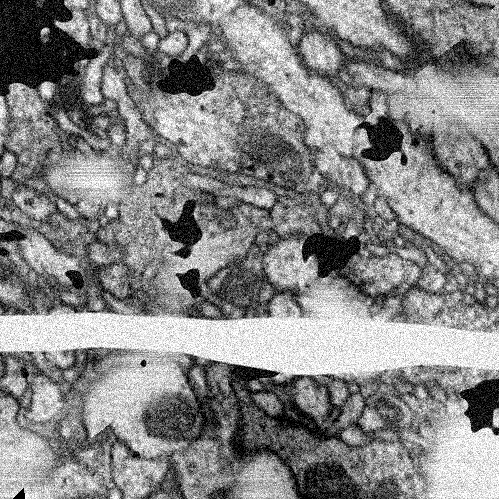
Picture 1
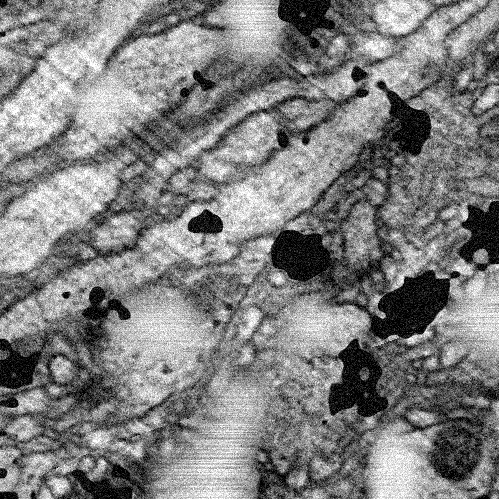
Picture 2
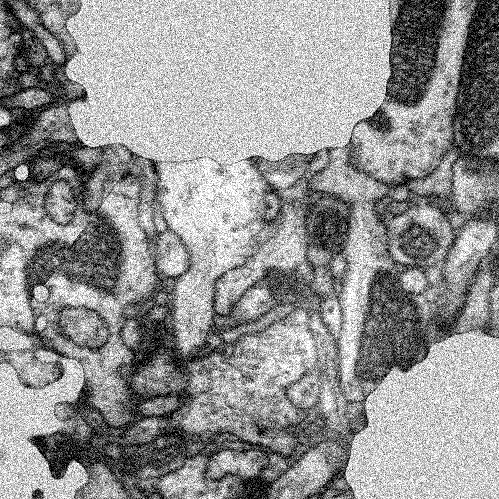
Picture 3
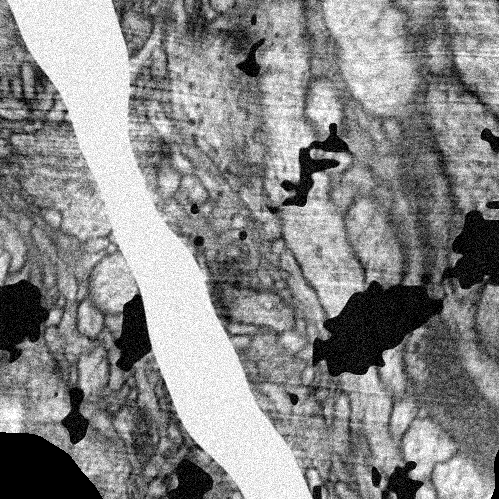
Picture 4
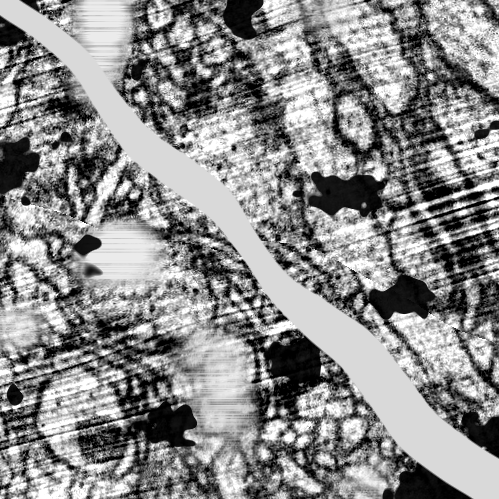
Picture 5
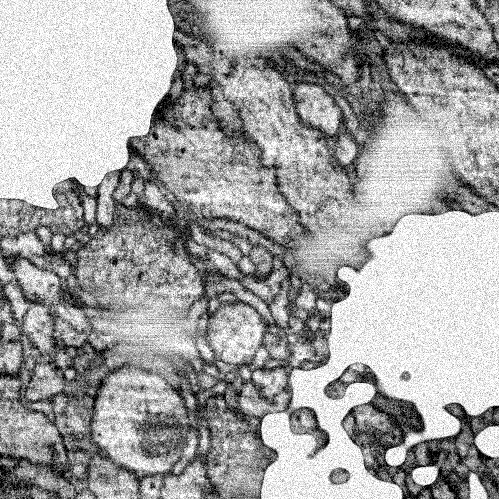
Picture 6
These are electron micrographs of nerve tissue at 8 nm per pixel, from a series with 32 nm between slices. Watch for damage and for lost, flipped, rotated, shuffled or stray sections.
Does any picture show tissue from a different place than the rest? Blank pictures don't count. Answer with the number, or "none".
3

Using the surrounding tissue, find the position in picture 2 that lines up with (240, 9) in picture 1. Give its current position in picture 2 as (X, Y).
(40, 297)

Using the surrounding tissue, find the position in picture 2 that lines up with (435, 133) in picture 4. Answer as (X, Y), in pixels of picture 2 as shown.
(124, 140)

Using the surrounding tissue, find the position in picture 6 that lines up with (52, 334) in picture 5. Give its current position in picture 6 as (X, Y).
(62, 323)

